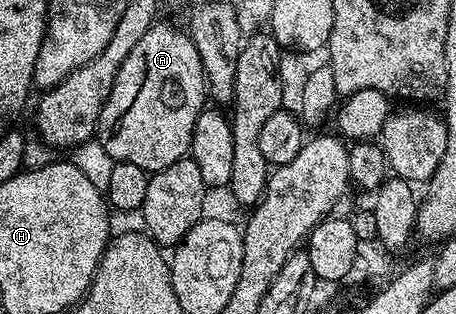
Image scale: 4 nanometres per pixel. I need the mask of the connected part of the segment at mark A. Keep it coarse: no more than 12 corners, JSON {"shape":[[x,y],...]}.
{"shape":[[160,20],[122,60],[95,137],[155,172],[189,157],[206,83]]}

